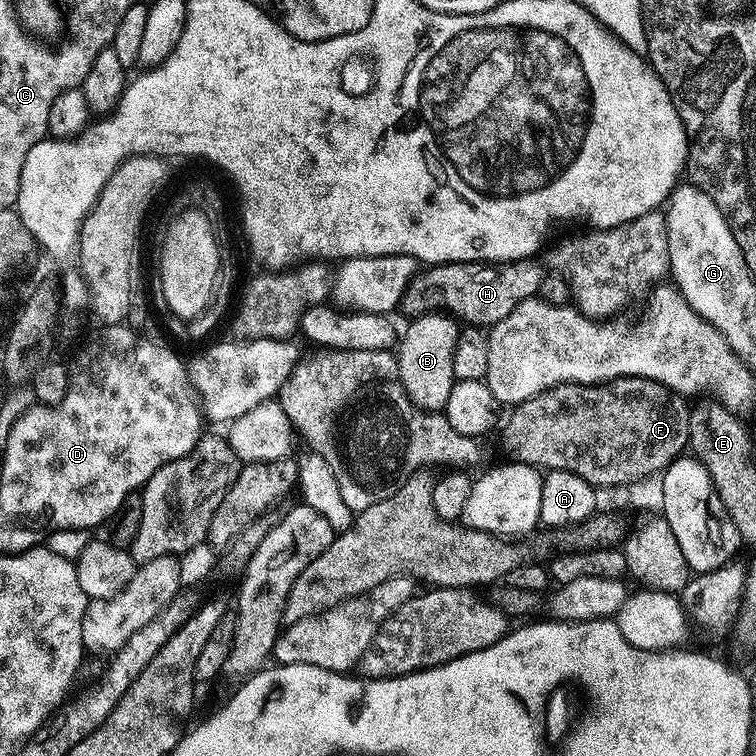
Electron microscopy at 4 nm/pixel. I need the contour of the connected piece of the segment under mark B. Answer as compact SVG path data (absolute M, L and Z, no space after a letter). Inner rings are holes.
M444 310L428 312L425 316L418 316L407 321L408 329L403 329L398 340L398 349L395 353L400 371L399 380L406 390L406 394L412 399L417 408L425 410L442 410L447 405L447 398L450 396L451 388L457 380L454 378L454 352L460 341L462 331L457 317Z

